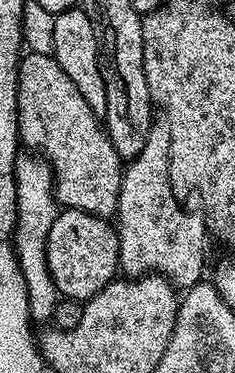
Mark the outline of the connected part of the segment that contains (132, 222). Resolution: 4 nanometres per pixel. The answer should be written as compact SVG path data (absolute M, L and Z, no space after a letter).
M154 125L147 133L147 145L143 145L139 157L124 166L121 177L115 226L122 276L164 275L177 289L202 282L207 228L196 210L184 211L181 207L182 200L173 192L169 176L169 129Z

